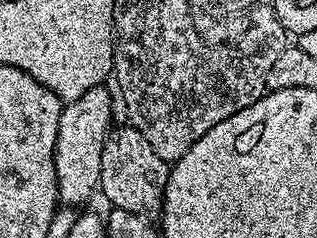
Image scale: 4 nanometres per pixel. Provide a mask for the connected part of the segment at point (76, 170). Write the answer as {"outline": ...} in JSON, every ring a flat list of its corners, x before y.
{"outline":[[101,85,82,93,82,97,67,104,60,113,58,137,54,145,56,194,61,204,72,209,76,209,79,203,86,202,92,194,95,196,100,186,102,149,113,126,112,95,106,88,107,86]]}

